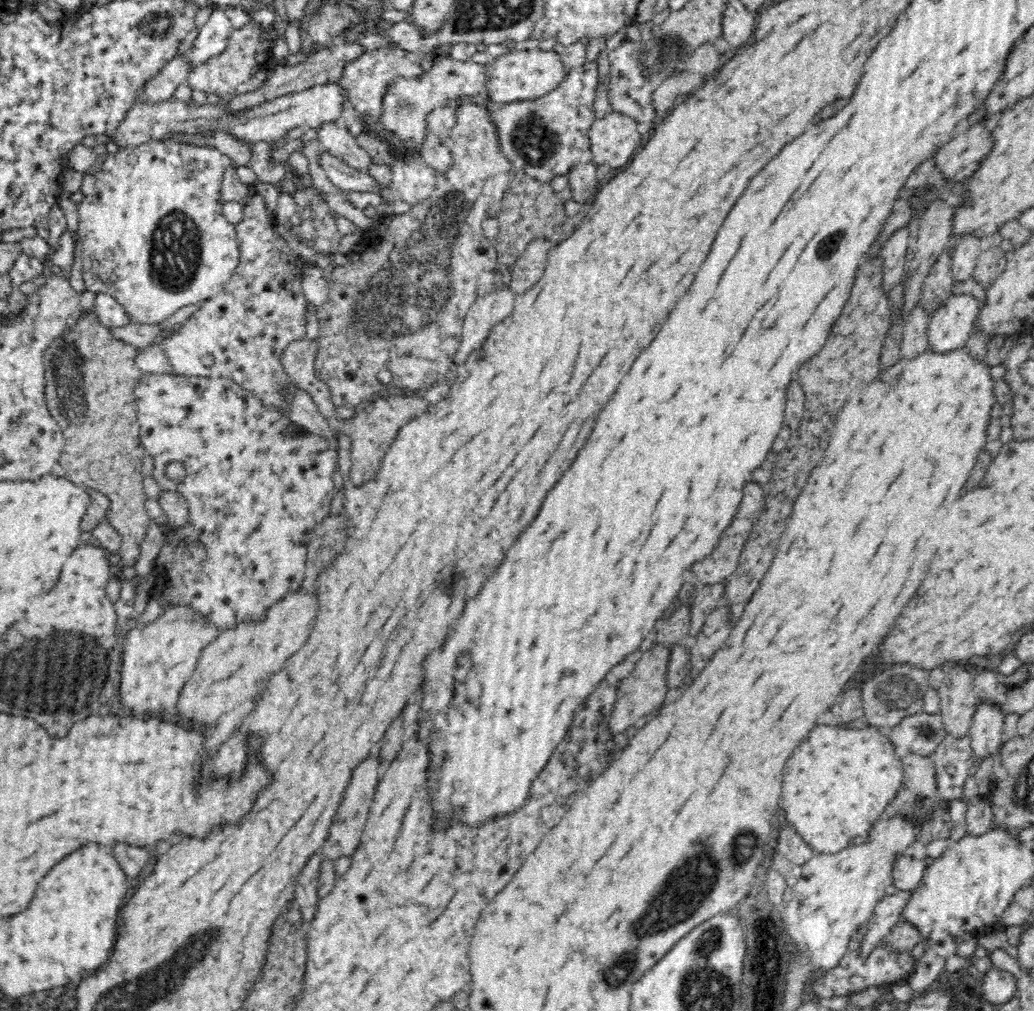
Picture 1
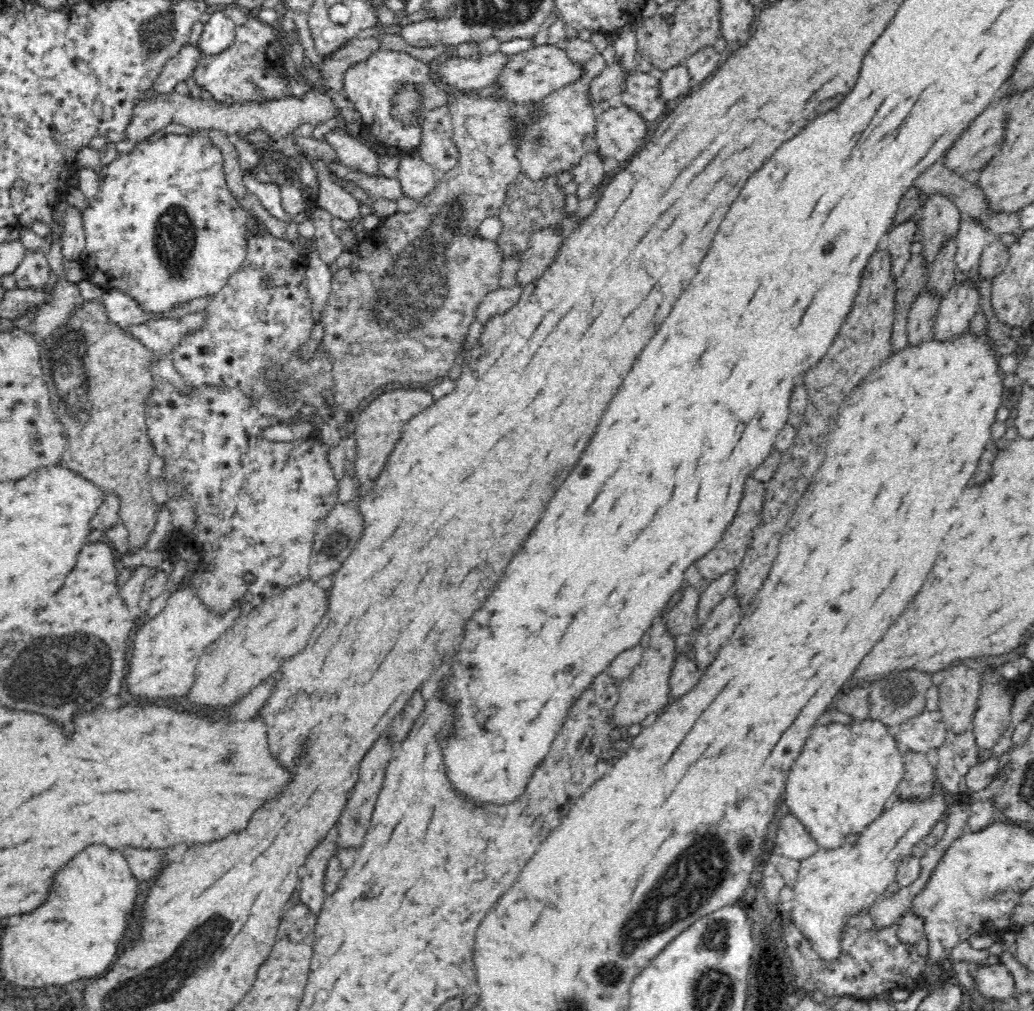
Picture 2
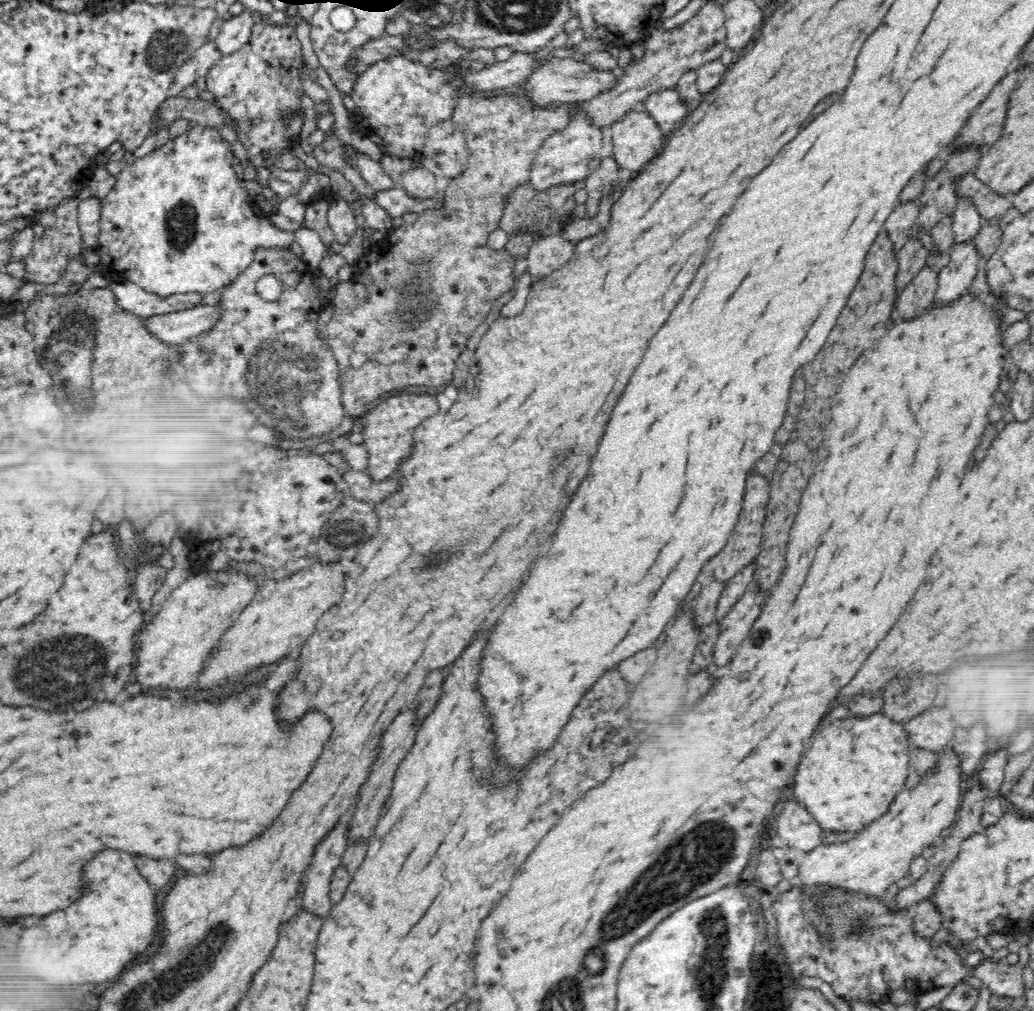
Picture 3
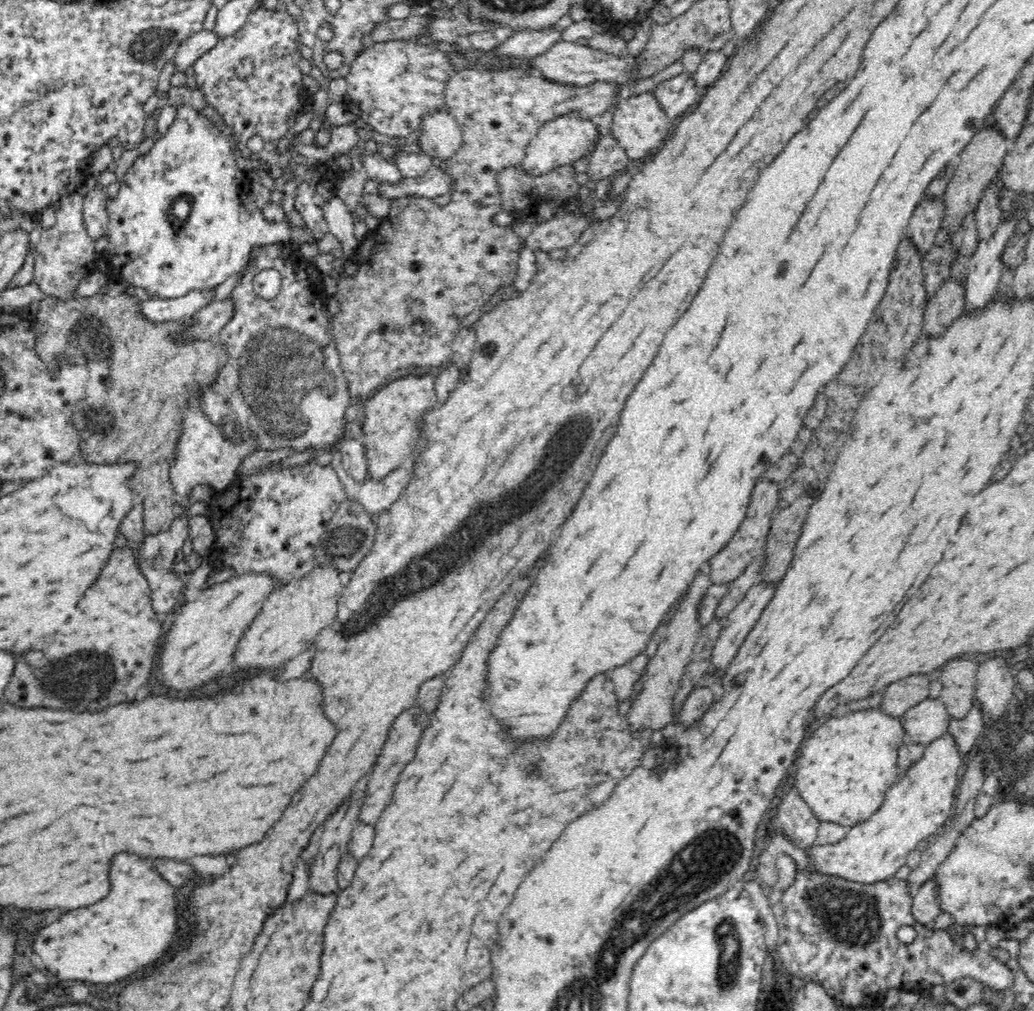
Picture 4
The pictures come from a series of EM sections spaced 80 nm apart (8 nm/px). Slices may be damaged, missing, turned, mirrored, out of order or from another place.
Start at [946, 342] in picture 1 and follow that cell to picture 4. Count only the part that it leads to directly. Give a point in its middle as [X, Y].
[985, 269]

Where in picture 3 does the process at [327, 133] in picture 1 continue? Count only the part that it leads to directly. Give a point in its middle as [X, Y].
[371, 171]

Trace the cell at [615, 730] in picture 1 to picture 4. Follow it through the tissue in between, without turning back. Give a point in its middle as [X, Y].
[653, 709]

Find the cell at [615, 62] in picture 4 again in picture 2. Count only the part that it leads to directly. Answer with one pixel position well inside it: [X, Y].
[531, 76]

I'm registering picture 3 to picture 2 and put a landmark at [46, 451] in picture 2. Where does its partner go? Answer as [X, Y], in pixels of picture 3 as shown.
[41, 440]

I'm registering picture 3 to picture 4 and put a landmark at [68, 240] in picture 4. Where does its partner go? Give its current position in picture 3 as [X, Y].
[68, 234]

